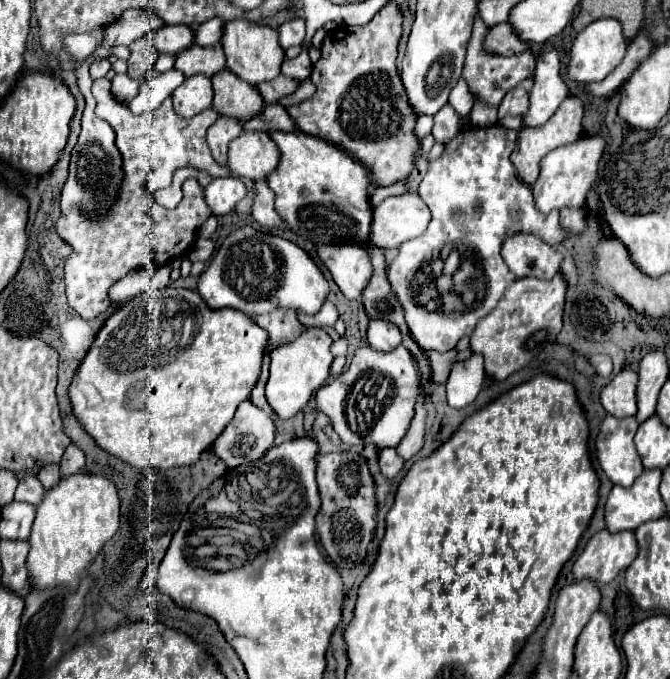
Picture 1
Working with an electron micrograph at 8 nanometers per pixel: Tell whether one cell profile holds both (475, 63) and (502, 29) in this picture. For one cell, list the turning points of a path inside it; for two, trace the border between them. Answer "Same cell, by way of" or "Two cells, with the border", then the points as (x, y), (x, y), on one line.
Two cells, with the border (487, 28), (486, 38), (483, 38), (483, 52), (486, 52), (491, 56), (519, 55), (524, 51), (533, 49)

